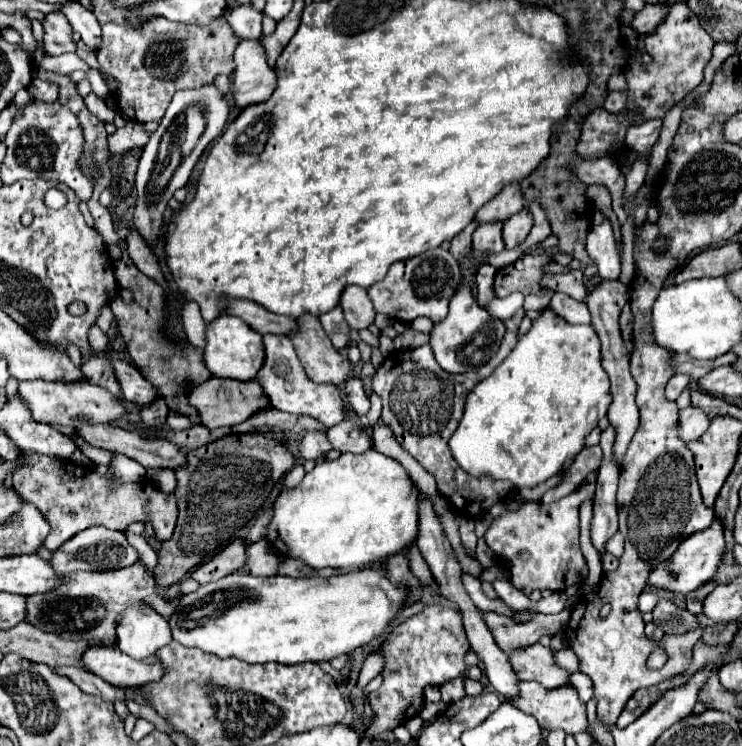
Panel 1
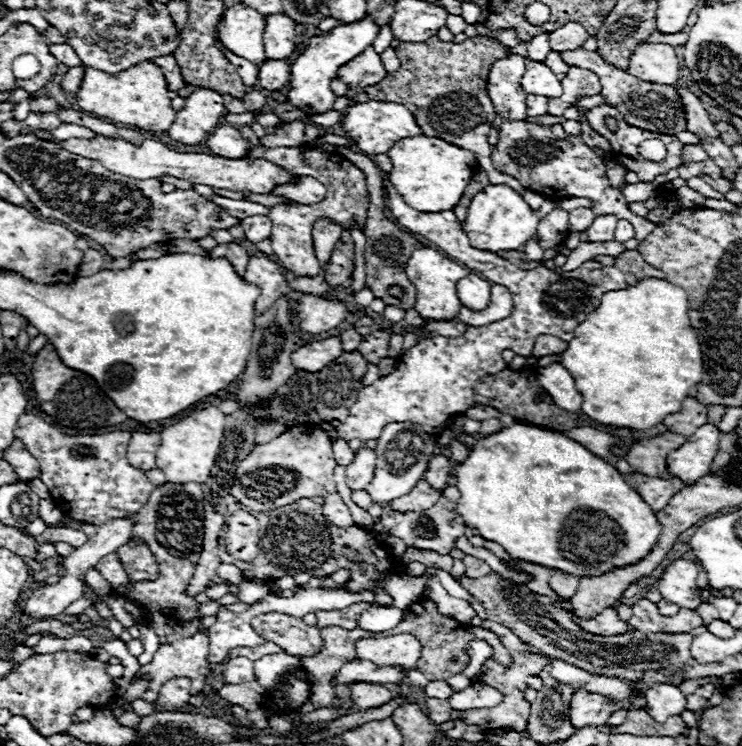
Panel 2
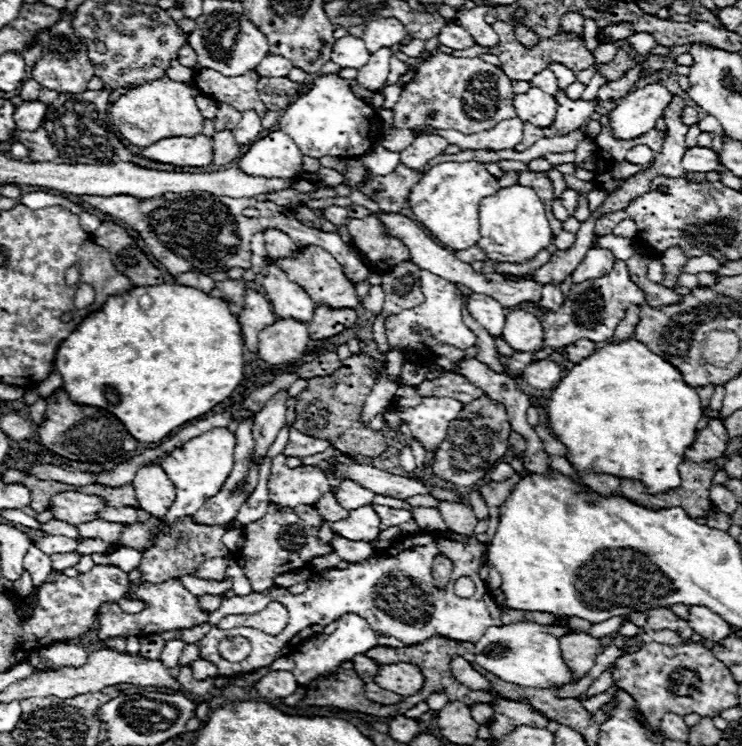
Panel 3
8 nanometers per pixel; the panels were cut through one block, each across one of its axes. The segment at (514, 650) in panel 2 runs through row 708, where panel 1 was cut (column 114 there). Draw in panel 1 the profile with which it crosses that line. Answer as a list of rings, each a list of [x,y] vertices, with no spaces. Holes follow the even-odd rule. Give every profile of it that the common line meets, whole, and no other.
[[[32,450],[22,452],[22,456],[28,458],[28,464],[14,470],[14,486],[22,492],[22,498],[34,504],[52,526],[52,532],[44,544],[48,550],[58,550],[66,540],[90,526],[124,530],[132,522],[150,522],[160,540],[170,540],[178,518],[174,494],[160,492],[148,480],[120,484],[110,474],[96,474],[94,470],[78,466],[72,460],[40,456]]]

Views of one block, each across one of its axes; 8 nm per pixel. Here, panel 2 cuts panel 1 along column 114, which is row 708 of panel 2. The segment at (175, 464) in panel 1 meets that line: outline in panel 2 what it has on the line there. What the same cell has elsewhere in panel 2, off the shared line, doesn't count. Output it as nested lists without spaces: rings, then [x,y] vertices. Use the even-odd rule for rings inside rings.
[[[426,698],[426,712],[428,712],[430,720],[436,722],[436,724],[444,724],[452,716],[452,708],[450,708],[448,700],[432,700],[432,698]]]

